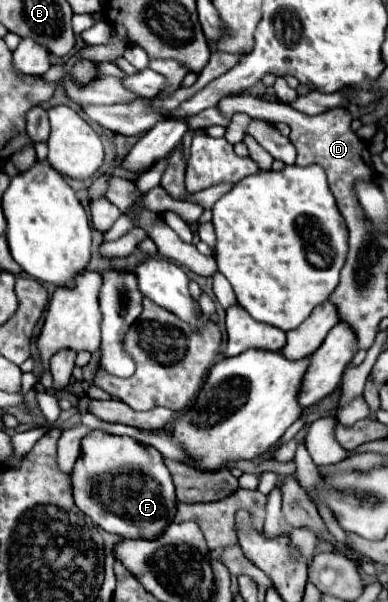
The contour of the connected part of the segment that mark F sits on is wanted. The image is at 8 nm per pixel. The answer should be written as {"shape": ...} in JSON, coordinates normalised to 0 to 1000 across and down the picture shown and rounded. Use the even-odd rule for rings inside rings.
{"shape":[[[265,714],[224,718],[209,734],[209,754],[183,781],[183,811],[193,841],[214,854],[224,854],[255,877],[307,887],[312,894],[399,897],[425,884],[425,877],[441,870],[451,857],[451,811],[415,751],[332,724],[291,724]]]}

